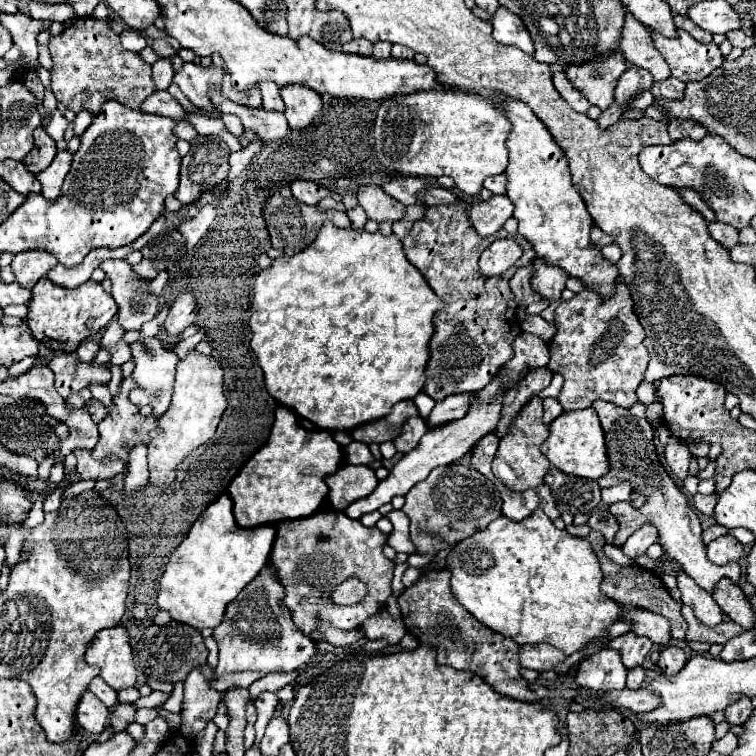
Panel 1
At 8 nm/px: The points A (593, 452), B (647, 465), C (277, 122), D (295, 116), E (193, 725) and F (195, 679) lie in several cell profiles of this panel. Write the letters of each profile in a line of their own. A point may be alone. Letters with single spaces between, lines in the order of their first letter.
A
B
C
D
E F

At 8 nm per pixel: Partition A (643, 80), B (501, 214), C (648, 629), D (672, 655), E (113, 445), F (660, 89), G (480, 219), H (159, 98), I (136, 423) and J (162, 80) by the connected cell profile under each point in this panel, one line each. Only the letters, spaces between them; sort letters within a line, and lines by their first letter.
A
B G
C
D
E I
F
H
J

